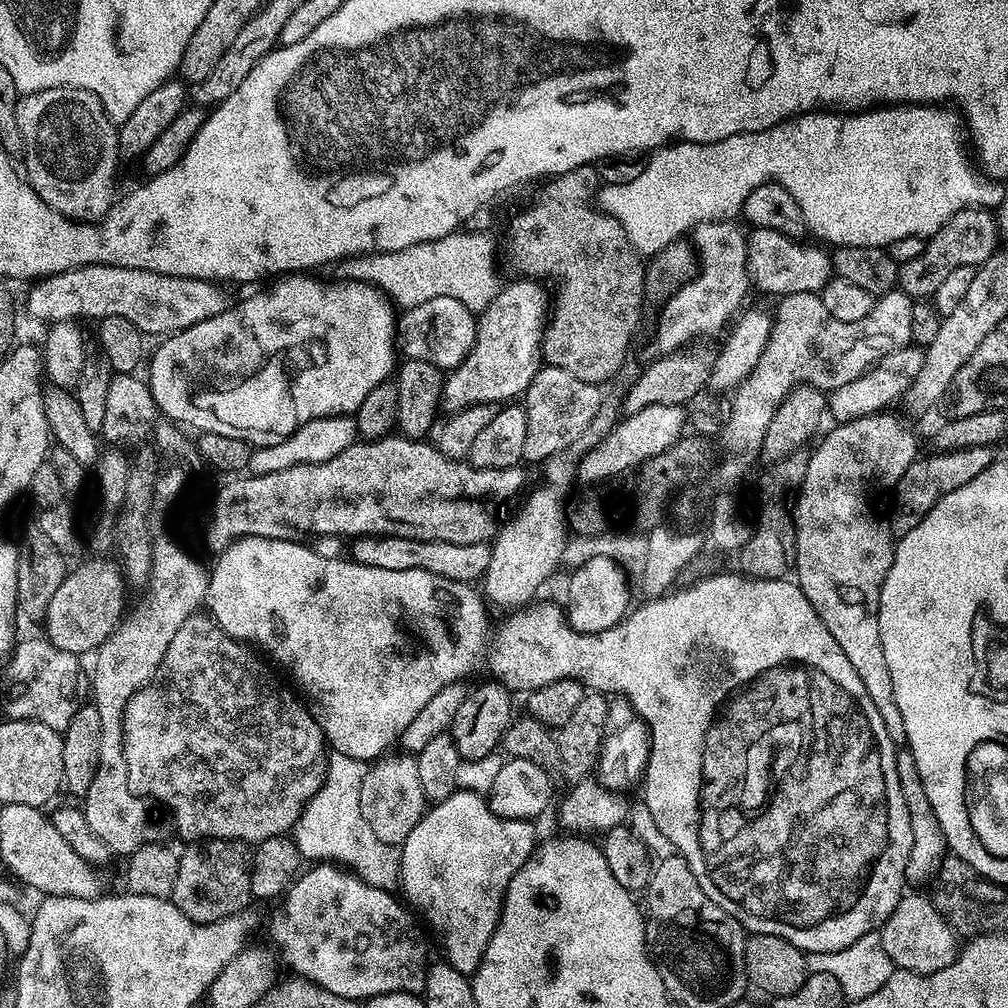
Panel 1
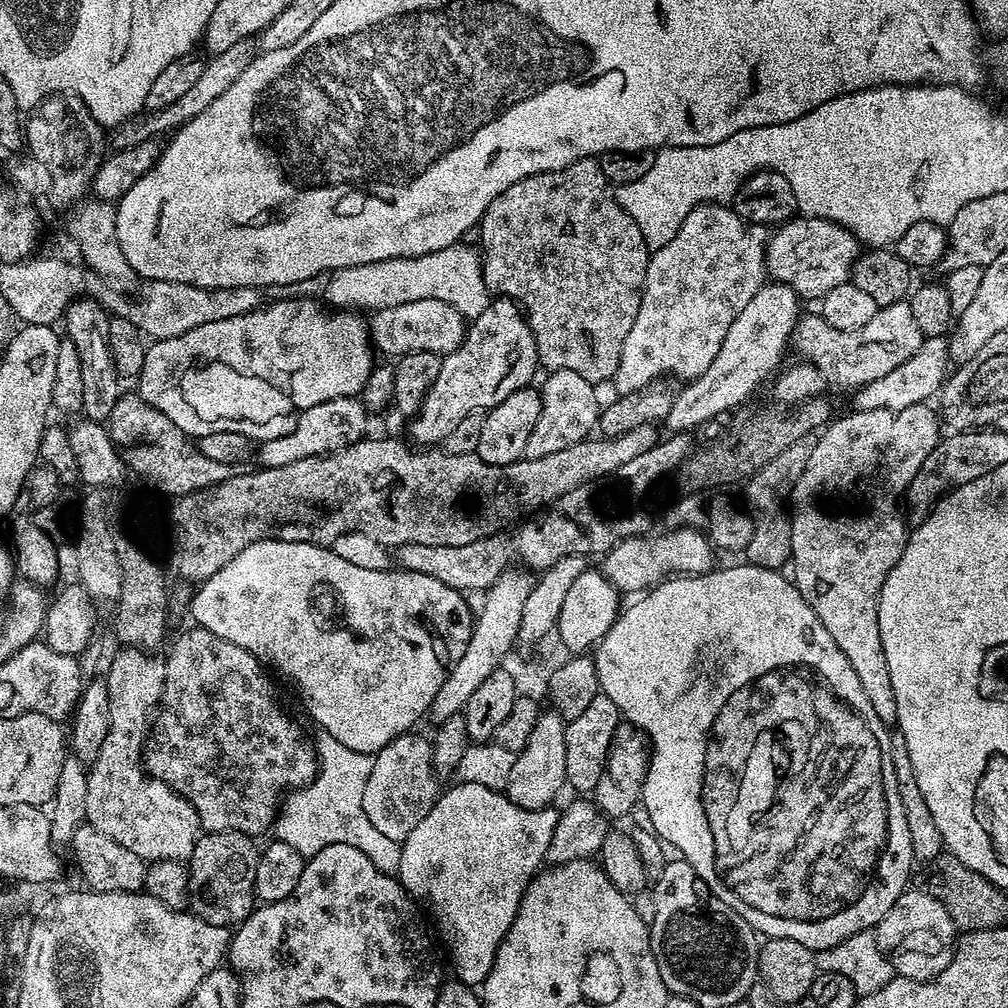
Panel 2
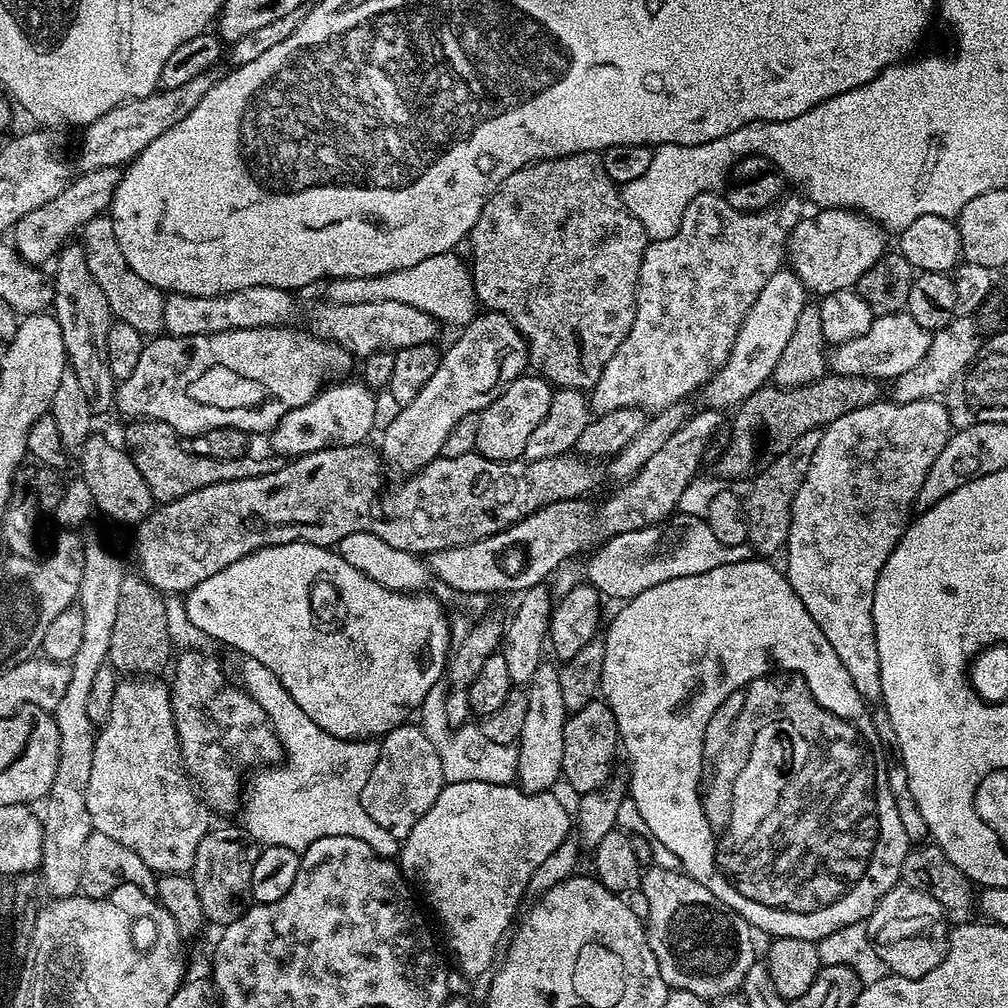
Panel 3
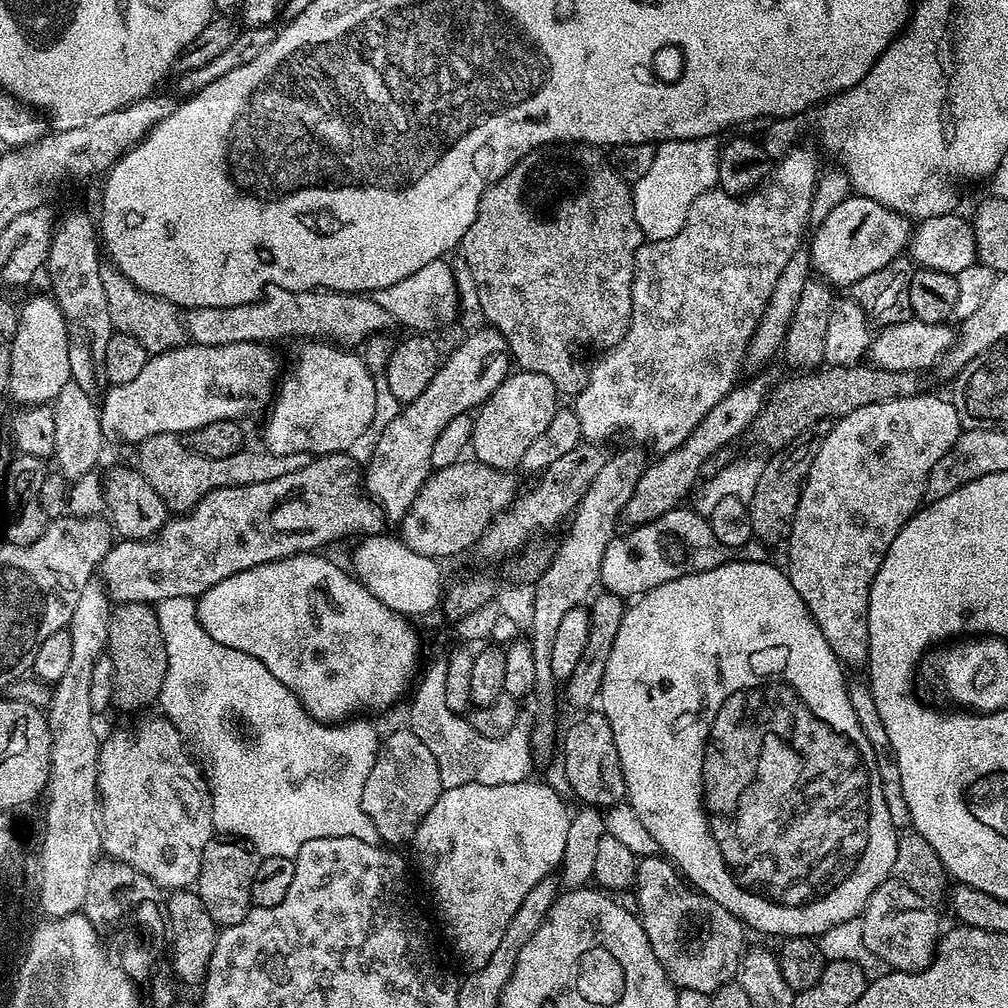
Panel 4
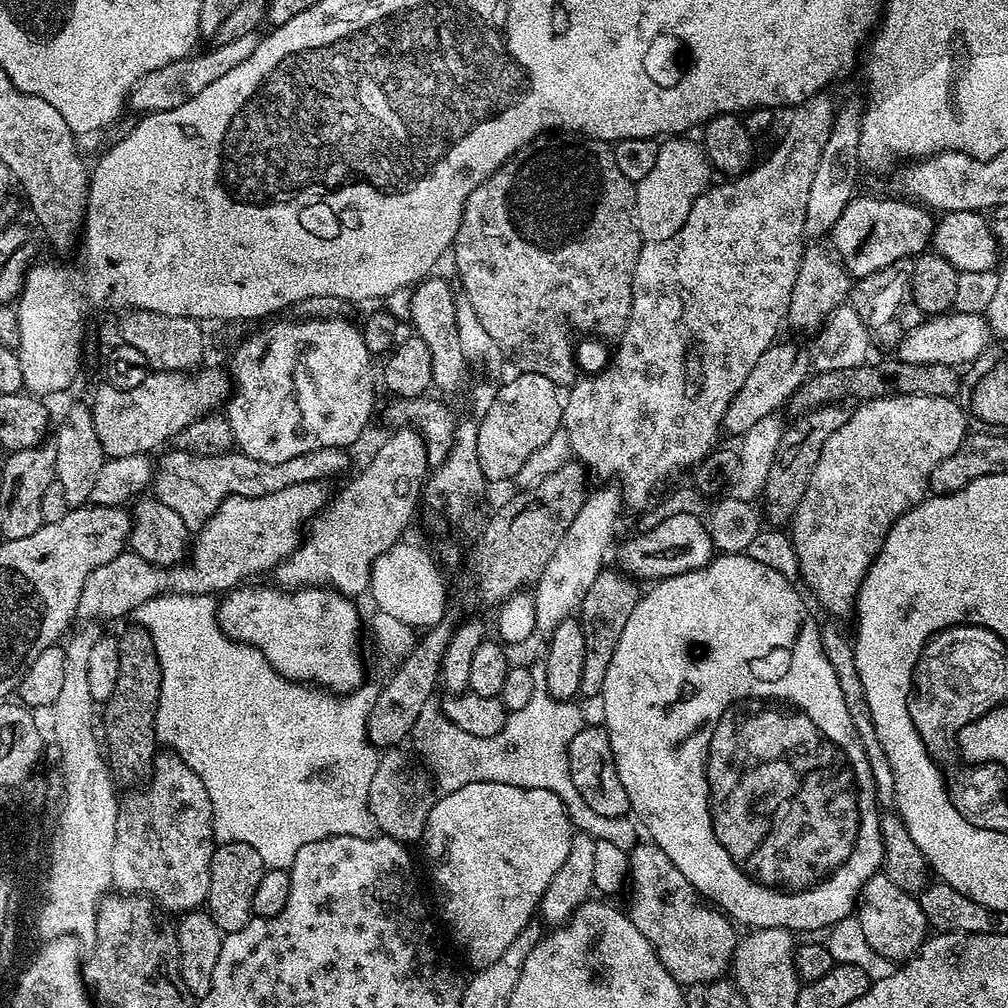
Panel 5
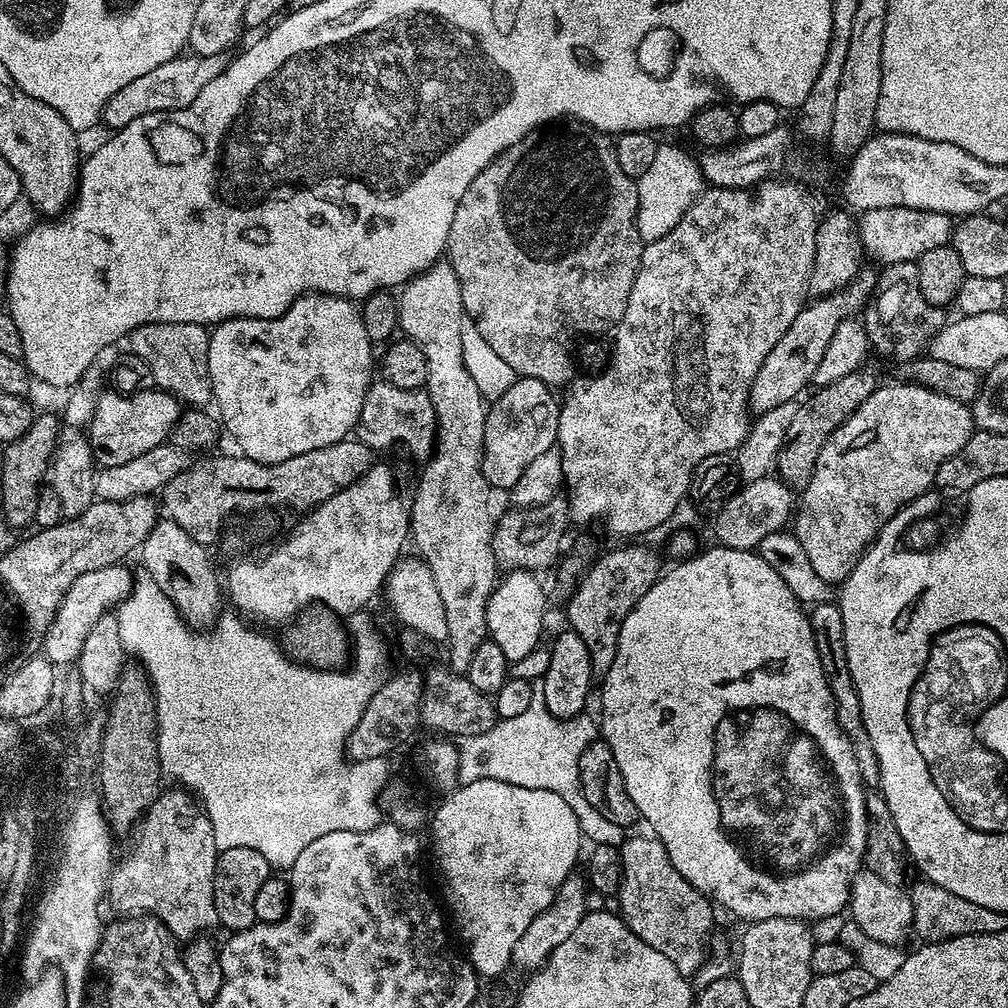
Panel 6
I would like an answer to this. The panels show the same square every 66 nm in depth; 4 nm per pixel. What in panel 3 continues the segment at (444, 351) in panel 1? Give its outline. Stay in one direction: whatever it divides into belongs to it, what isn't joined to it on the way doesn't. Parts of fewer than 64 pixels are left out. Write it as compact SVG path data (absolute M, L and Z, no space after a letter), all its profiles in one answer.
M363 302L357 305L323 303L316 304L309 310L307 327L324 339L339 344L356 358L363 358L375 352L397 353L406 346L433 343L437 339L435 336L442 329L441 322L430 313L424 313L402 302Z

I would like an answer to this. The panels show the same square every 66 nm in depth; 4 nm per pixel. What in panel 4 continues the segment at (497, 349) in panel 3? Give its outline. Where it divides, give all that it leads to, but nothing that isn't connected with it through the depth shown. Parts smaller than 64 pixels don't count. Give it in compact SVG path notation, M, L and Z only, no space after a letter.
M484 326L465 336L468 337L449 356L447 353L443 357L430 386L426 386L414 402L403 405L399 409L400 416L394 417L381 430L372 448L368 468L366 464L363 469L363 491L384 511L389 521L403 520L414 498L432 475L434 442L438 442L438 434L446 430L446 422L479 409L510 375L508 343L500 332L491 326Z

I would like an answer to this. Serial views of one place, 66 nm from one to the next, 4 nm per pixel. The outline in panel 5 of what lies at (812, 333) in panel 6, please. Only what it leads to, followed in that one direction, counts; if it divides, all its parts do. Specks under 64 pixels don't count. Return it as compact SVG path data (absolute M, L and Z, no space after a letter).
M774 342L754 362L754 370L742 382L742 390L734 394L730 406L726 406L726 414L722 425L723 431L734 438L740 438L744 432L757 425L762 418L779 413L780 407L791 401L795 392L803 386L810 375L809 349L799 348L796 344L780 344Z

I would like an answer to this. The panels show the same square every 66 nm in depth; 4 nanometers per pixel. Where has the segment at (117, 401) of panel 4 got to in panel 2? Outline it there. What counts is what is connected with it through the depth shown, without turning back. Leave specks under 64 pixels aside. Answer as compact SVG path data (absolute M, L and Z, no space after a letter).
M319 299L276 300L267 304L238 318L206 322L206 326L194 326L186 334L149 343L138 377L138 395L154 410L162 410L189 438L230 430L233 434L246 434L253 442L290 434L297 416L310 410L310 406L334 398L359 397L374 367L374 348L365 317L363 320L356 310L329 311Z

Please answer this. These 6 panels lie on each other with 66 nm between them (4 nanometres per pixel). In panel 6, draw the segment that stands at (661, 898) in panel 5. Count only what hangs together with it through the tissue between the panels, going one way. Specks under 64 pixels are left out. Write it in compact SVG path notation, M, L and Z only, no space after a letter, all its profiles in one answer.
M651 834L629 835L619 849L620 861L624 867L618 893L620 898L619 915L628 925L628 929L634 934L638 934L638 938L642 938L642 942L654 946L654 950L658 950L658 954L666 954L666 958L670 958L670 962L674 962L674 966L683 976L691 977L704 963L704 957L710 948L708 935L712 932L713 901L709 900L703 892L699 892L693 884L686 882L686 878L682 878L682 874L678 874L678 870L674 870L674 862L670 862L670 854L666 854L662 842L655 836Z

